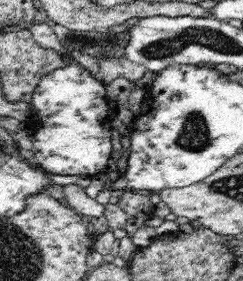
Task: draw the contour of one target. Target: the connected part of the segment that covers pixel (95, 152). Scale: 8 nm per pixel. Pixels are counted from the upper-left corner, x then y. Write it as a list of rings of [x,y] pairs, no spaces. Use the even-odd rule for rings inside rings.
[[[71,59],[70,64],[48,72],[32,96],[34,119],[31,130],[34,163],[52,174],[76,174],[90,179],[107,173],[112,154],[112,127],[117,104],[107,96],[106,86]]]

